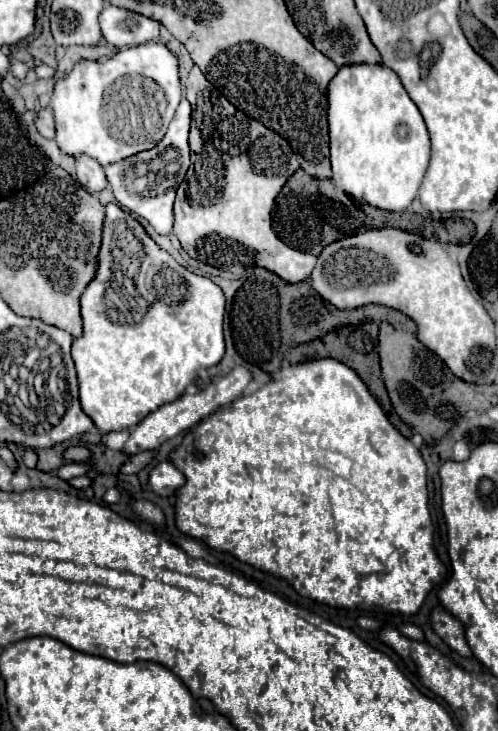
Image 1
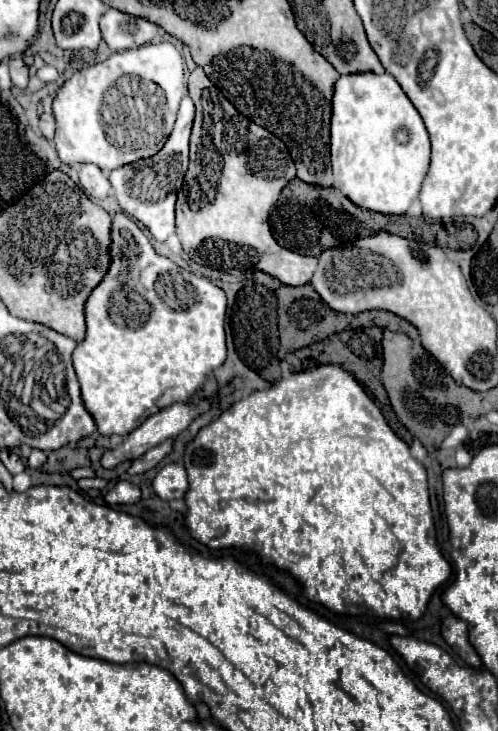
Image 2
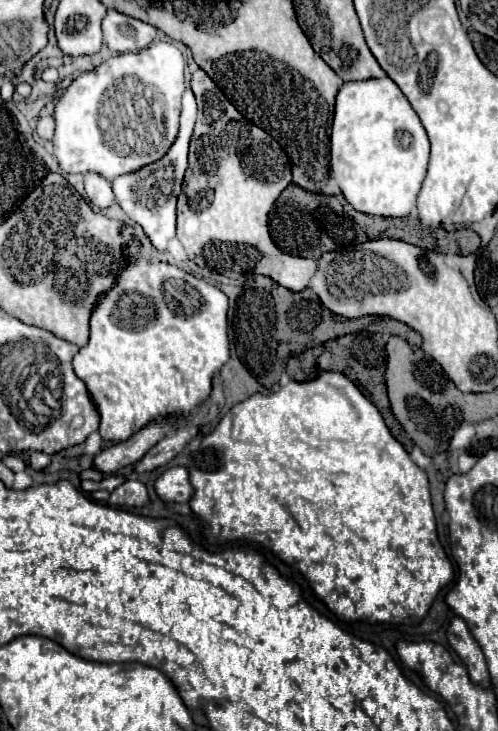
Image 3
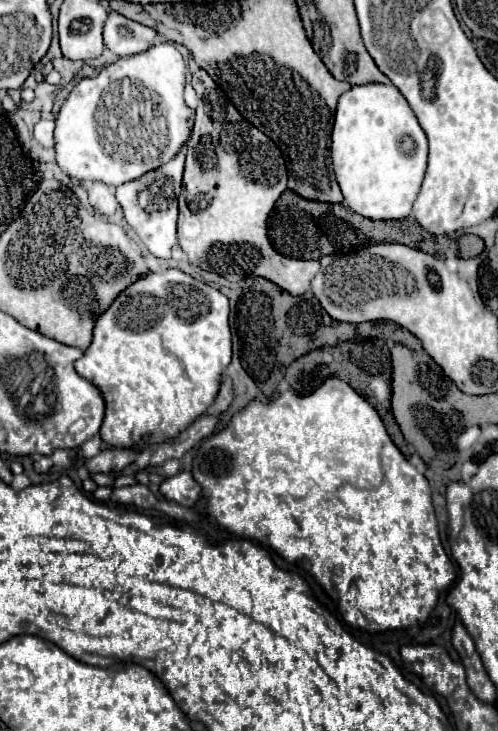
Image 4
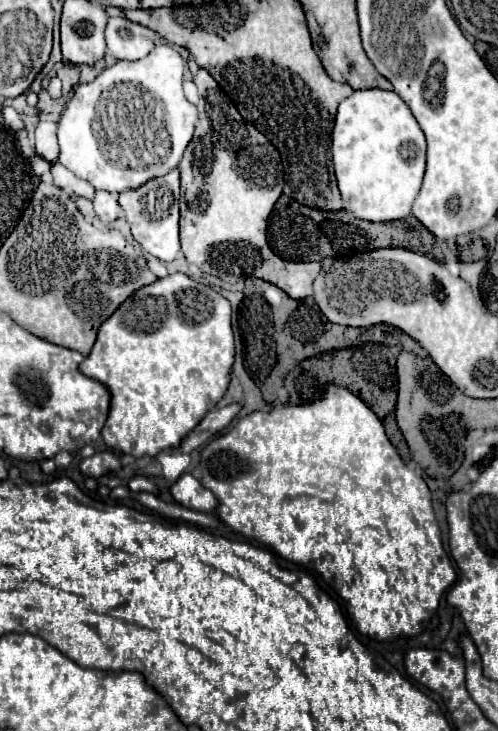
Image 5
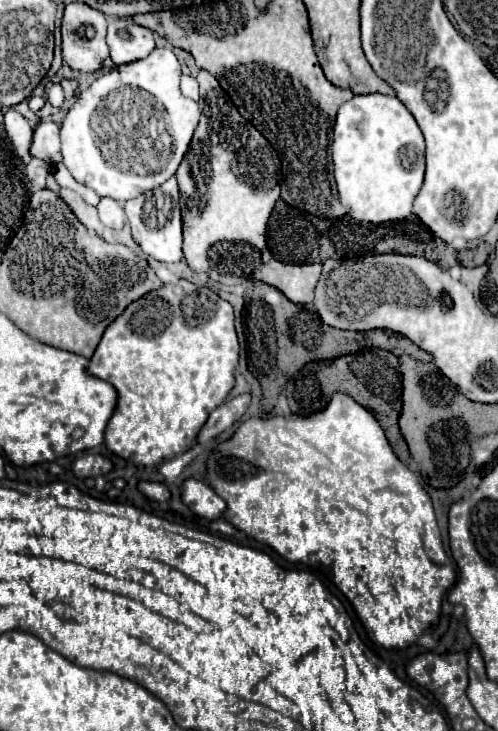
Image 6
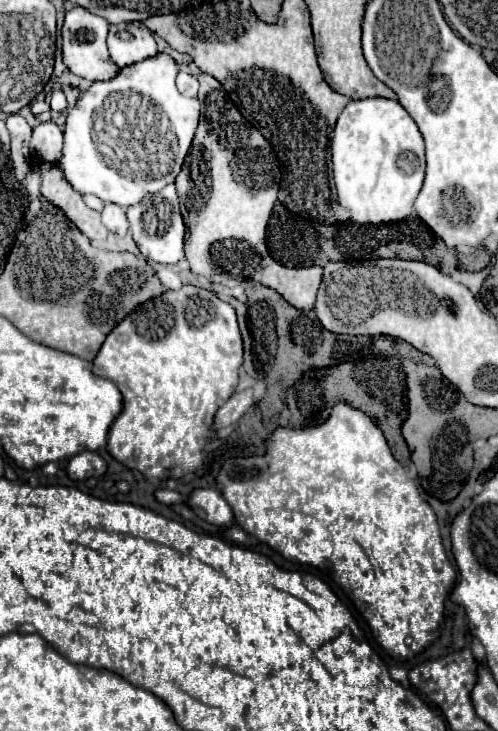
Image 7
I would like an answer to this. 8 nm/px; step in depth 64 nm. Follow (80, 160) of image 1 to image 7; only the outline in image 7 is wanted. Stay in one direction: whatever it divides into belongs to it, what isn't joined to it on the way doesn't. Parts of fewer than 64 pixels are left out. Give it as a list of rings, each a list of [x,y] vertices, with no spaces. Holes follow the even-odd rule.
[[[112,202],[104,204],[104,208],[102,208],[102,222],[104,222],[104,226],[108,230],[112,230],[112,232],[116,232],[120,236],[124,236],[128,232],[126,212],[118,204],[112,204]]]

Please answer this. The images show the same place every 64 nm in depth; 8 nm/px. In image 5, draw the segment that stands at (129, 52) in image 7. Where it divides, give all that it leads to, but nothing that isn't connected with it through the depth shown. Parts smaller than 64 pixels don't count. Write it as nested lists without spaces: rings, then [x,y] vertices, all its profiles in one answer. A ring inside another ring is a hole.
[[[112,16],[106,26],[108,52],[118,60],[144,58],[154,48],[156,32],[124,16]]]

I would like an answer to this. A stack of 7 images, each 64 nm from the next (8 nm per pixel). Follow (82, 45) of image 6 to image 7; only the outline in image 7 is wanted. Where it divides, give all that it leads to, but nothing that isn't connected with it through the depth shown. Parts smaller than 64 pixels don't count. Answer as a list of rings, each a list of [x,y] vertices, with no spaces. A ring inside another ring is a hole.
[[[72,6],[66,10],[64,26],[62,26],[62,52],[64,52],[64,64],[70,68],[70,72],[88,78],[88,80],[110,80],[120,70],[108,54],[106,48],[106,34],[108,34],[108,22],[102,16],[96,16],[88,12],[82,6]]]

